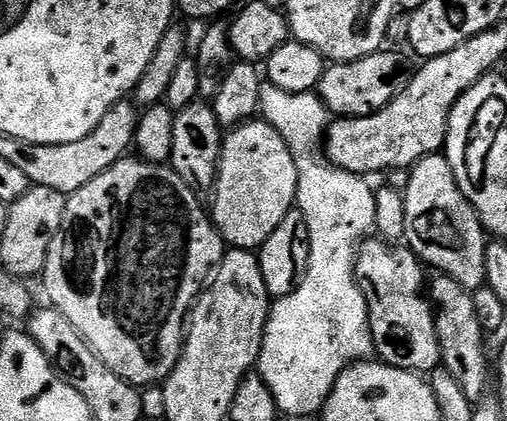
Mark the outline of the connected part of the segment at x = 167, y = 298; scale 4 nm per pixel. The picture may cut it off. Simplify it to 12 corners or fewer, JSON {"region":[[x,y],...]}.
{"region":[[170,165],[68,197],[48,303],[158,387],[225,253]]}

